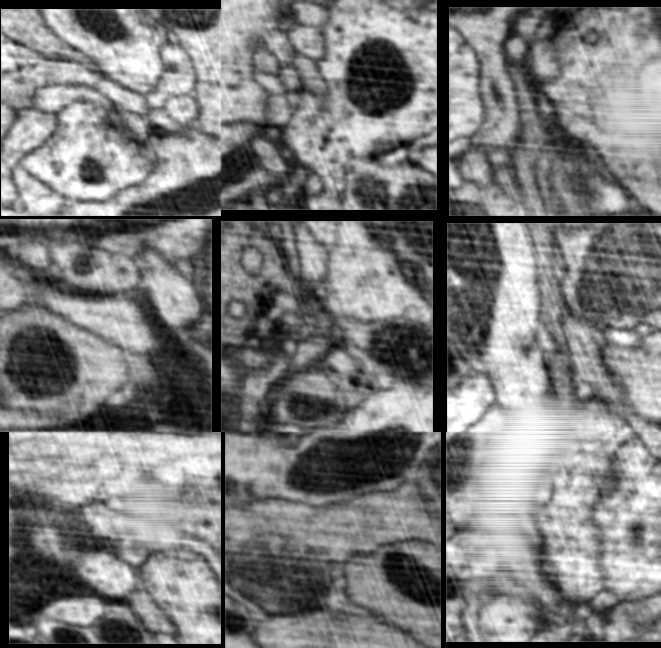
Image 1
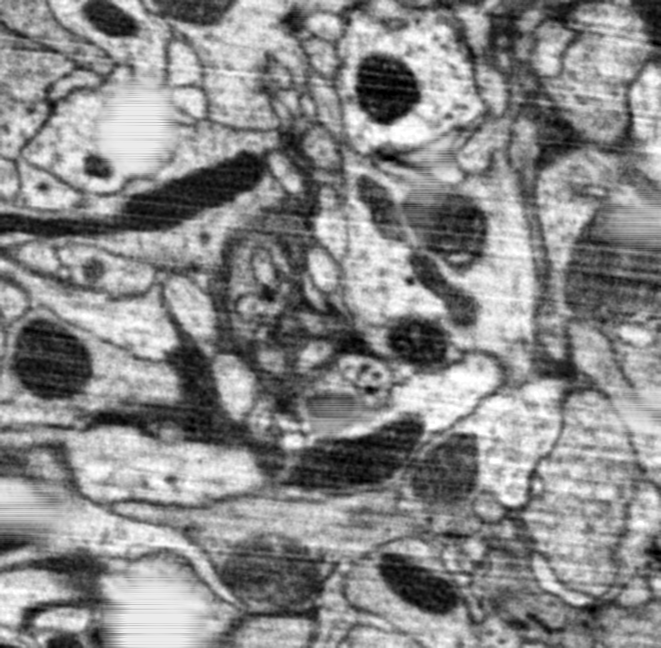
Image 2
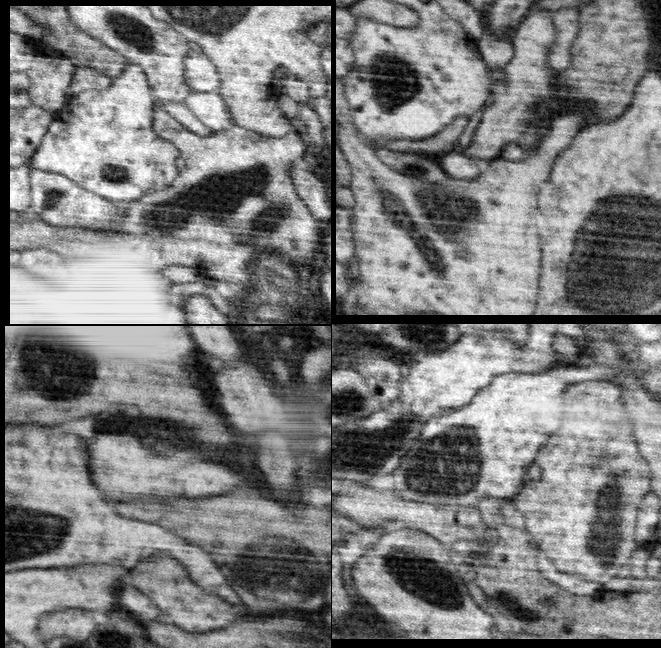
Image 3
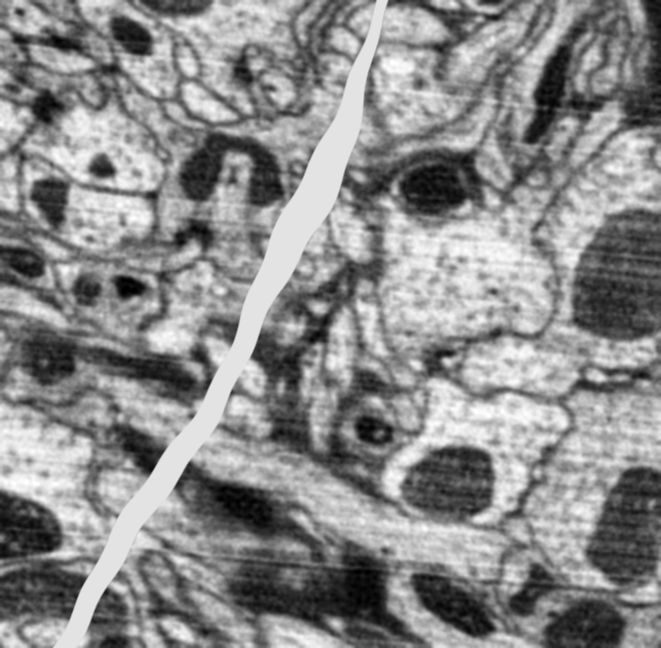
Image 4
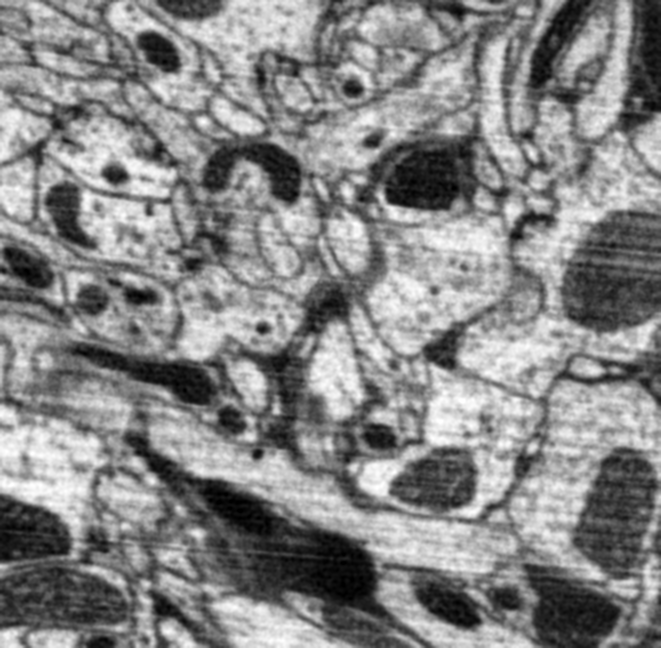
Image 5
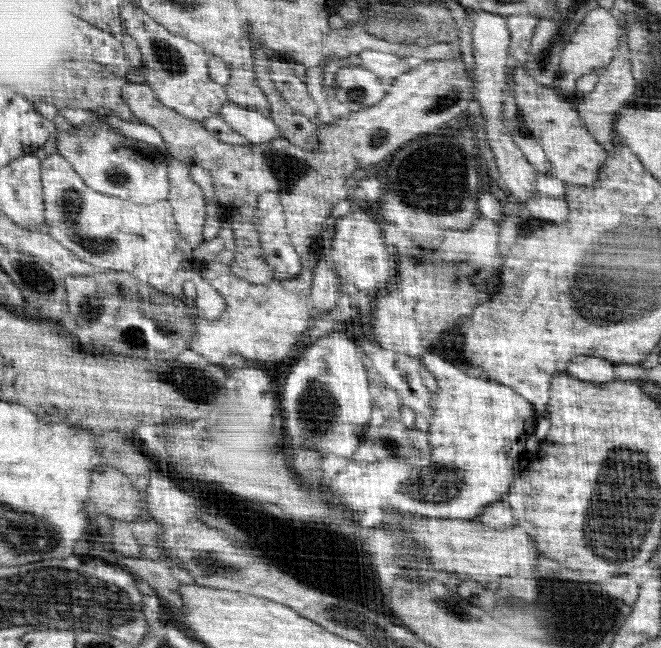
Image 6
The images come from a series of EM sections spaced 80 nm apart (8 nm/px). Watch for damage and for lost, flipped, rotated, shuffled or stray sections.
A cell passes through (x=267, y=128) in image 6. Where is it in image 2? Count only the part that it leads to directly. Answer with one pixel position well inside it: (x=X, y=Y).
(x=190, y=100)

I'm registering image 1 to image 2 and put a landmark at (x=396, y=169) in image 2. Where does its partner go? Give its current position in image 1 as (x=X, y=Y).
(x=392, y=163)

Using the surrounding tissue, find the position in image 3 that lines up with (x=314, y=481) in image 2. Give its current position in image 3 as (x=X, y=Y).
(x=319, y=483)

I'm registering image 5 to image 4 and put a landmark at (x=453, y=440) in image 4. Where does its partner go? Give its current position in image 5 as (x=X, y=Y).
(x=446, y=437)

